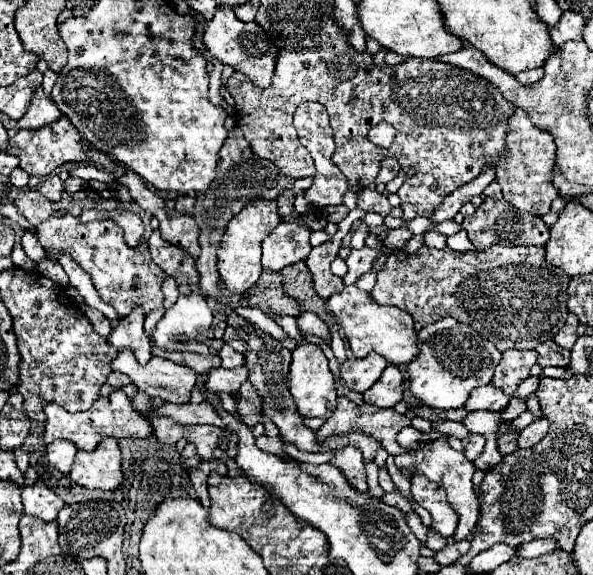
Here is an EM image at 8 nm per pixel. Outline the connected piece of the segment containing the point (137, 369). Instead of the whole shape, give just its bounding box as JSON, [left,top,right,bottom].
[112,350,198,404]

